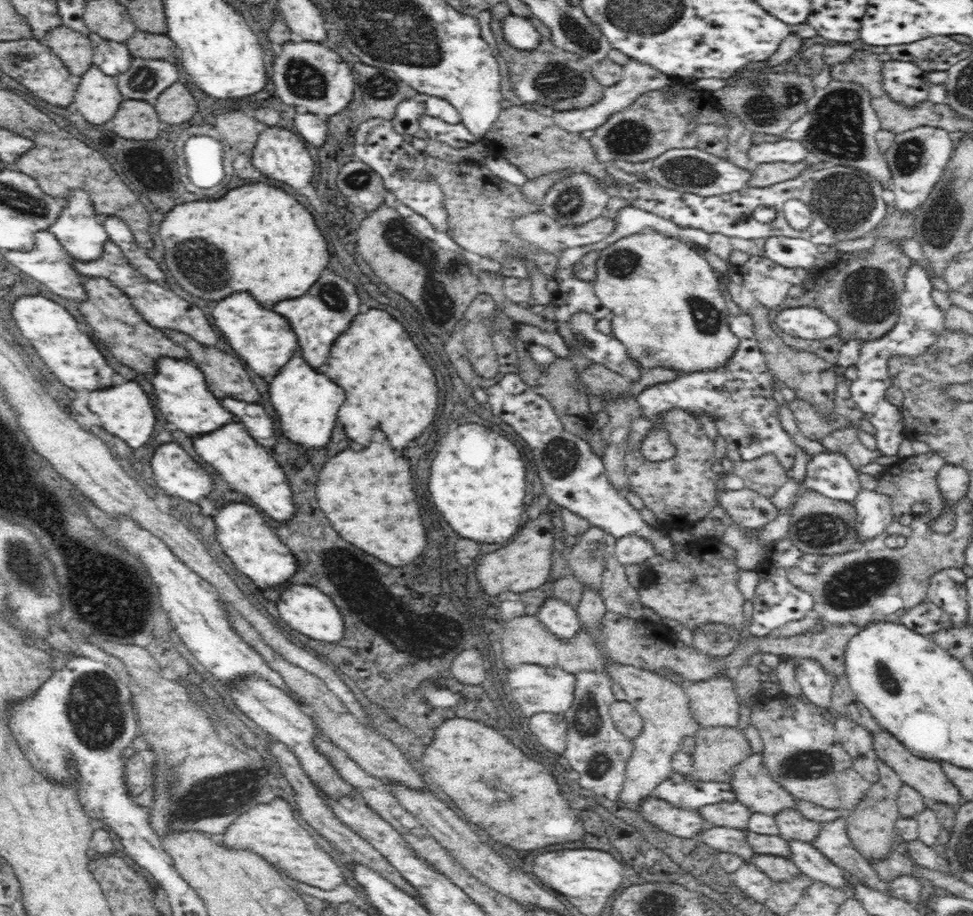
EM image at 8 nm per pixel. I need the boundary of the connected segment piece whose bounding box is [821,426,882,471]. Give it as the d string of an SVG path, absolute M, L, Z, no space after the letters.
M848 426L834 430L821 440L828 451L844 454L857 471L861 466L872 463L877 457L882 456L880 450L871 451L861 443L857 436L858 430L856 426Z

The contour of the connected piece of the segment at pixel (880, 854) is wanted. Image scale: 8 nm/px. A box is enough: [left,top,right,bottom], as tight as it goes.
[846,755,903,862]

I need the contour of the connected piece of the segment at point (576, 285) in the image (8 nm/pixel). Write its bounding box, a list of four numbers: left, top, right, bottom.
[546,267,612,321]

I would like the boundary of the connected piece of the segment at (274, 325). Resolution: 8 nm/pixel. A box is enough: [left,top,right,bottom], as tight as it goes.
[212,292,298,378]

